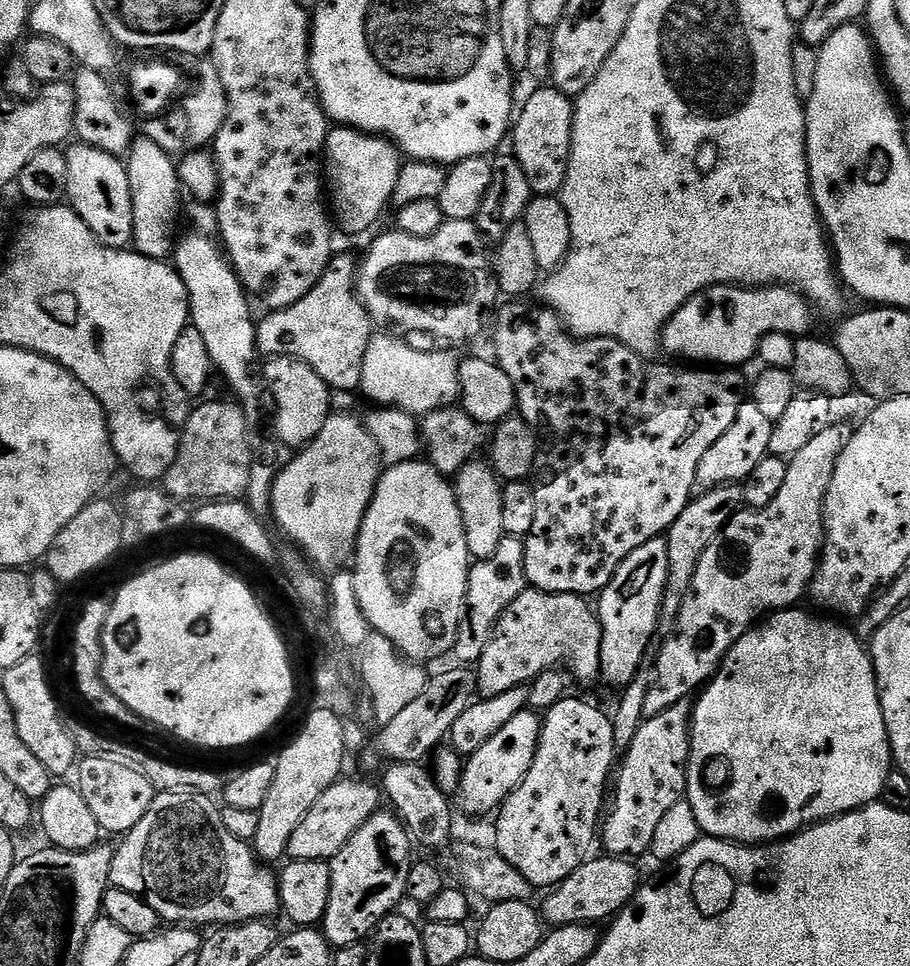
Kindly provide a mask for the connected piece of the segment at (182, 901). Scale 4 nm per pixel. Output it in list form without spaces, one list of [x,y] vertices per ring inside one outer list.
[[[183,790],[157,792],[154,802],[150,806],[150,810],[146,810],[142,822],[138,822],[138,826],[134,826],[134,830],[130,830],[121,839],[124,841],[121,842],[120,848],[118,844],[118,847],[113,851],[112,865],[110,866],[111,887],[121,888],[130,894],[141,896],[159,914],[161,921],[167,922],[172,926],[201,926],[200,924],[223,926],[226,924],[241,924],[247,920],[266,920],[275,917],[280,912],[280,885],[277,873],[275,871],[271,872],[268,869],[271,867],[261,863],[254,851],[253,845],[249,841],[234,838],[226,831],[226,826],[222,826],[220,808],[212,800],[215,799],[211,795],[202,792],[185,792]]]

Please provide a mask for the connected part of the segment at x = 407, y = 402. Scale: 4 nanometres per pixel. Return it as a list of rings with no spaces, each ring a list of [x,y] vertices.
[[[373,335],[370,346],[366,346],[359,391],[364,392],[366,399],[373,400],[373,405],[400,408],[417,418],[436,408],[451,405],[460,390],[457,357],[448,352],[423,352],[392,336],[395,335]]]

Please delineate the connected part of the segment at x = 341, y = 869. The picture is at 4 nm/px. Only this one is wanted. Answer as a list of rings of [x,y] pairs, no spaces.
[[[381,810],[342,846],[332,861],[330,902],[322,921],[324,937],[333,949],[367,941],[387,916],[393,915],[405,899],[406,878],[414,857],[414,841],[400,820],[391,811]]]

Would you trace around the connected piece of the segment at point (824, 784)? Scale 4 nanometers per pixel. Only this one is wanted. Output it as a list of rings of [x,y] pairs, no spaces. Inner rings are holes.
[[[793,606],[787,610],[777,610],[763,622],[749,628],[743,638],[728,651],[715,675],[703,685],[702,691],[695,697],[686,798],[694,810],[694,818],[698,818],[701,833],[704,836],[713,836],[718,842],[759,846],[783,840],[785,836],[792,836],[809,824],[819,824],[821,820],[844,816],[856,808],[875,804],[883,797],[886,778],[894,770],[892,747],[882,714],[880,691],[876,685],[876,671],[869,649],[860,645],[863,644],[861,637],[857,636],[851,627],[843,628],[827,615],[815,616],[814,613],[803,612],[802,609],[803,607]]]

